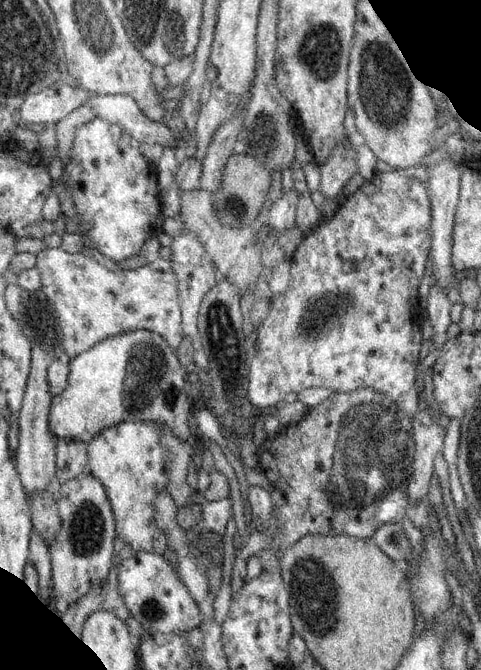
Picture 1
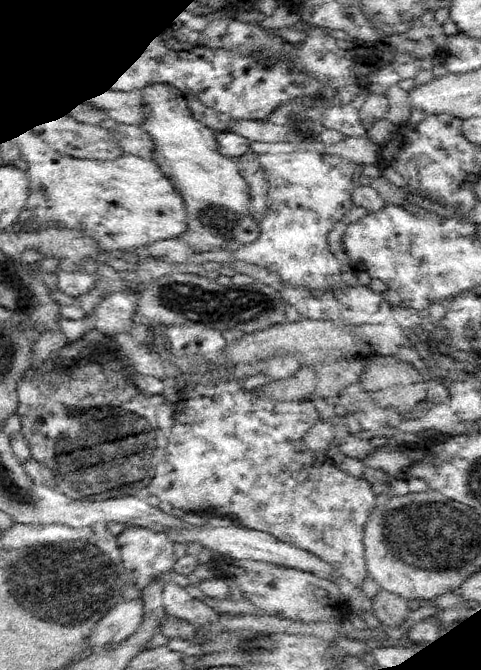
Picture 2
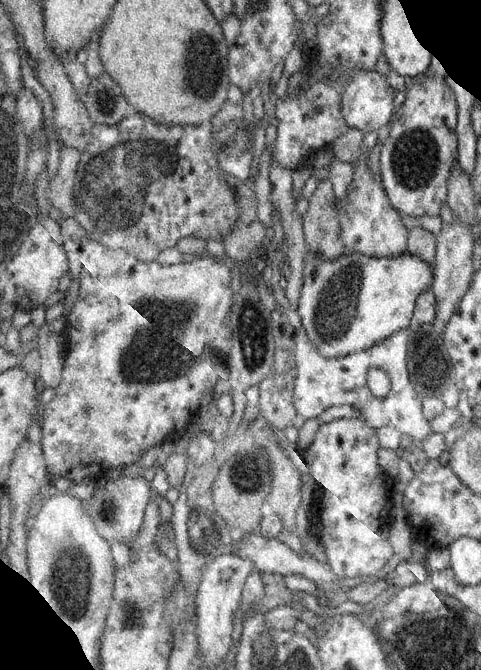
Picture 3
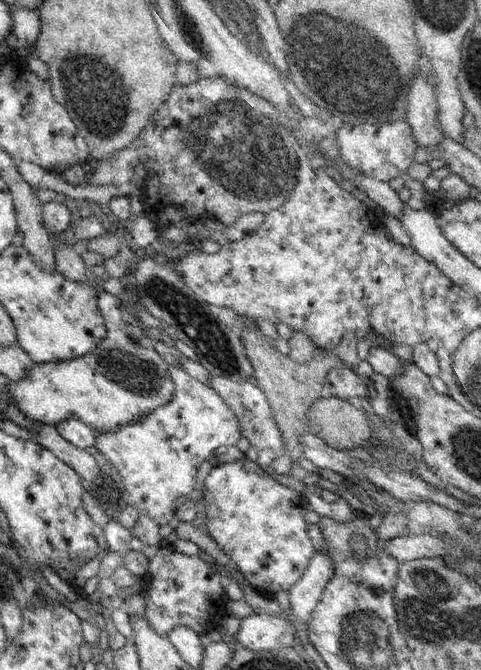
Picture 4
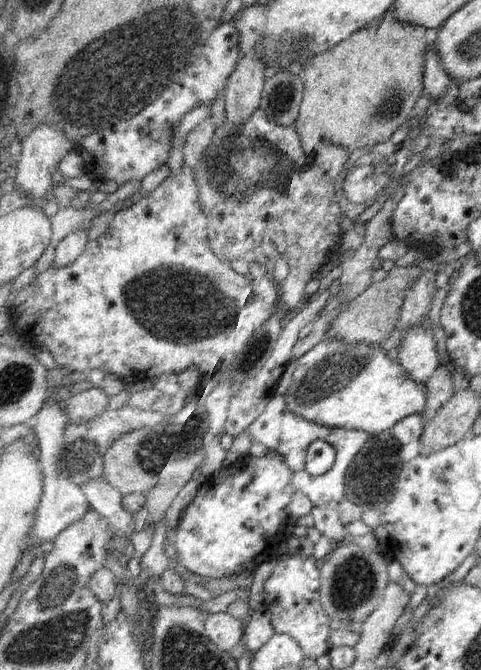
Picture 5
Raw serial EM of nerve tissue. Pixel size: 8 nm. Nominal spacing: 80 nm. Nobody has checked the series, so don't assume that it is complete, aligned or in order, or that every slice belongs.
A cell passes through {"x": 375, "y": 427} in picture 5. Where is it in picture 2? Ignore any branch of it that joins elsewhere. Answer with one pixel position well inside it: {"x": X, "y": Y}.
{"x": 216, "y": 195}

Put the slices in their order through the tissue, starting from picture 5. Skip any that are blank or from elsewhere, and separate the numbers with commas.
5, 3, 1, 4, 2

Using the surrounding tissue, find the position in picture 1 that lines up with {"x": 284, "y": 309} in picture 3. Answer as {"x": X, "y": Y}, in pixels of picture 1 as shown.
{"x": 196, "y": 360}

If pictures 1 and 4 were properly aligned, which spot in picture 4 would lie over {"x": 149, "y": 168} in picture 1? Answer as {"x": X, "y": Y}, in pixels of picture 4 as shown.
{"x": 295, "y": 508}

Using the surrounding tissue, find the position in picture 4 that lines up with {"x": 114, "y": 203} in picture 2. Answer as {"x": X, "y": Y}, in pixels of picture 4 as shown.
{"x": 51, "y": 303}

